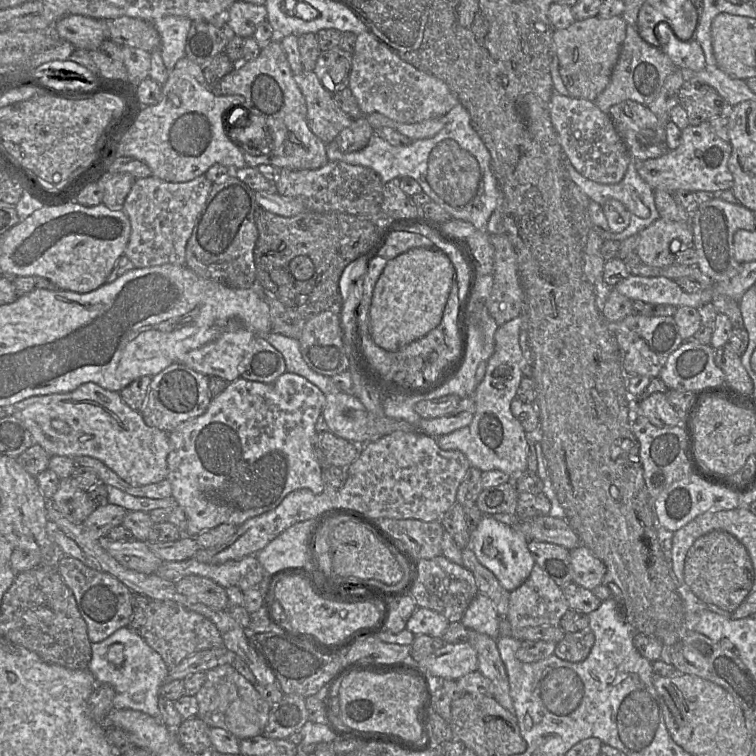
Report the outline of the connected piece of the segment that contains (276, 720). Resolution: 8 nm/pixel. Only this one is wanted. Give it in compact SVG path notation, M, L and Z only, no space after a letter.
M284 694L280 702L271 705L263 735L271 739L288 739L300 732L308 720L305 698L298 694Z

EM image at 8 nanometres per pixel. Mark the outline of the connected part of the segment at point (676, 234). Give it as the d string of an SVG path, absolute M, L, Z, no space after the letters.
M659 217L639 233L635 252L642 262L652 267L672 265L677 253L693 247L689 222L675 222Z

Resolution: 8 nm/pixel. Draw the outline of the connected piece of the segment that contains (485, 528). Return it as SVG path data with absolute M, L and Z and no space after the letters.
M483 515L476 529L470 533L470 548L479 562L489 569L508 591L519 587L530 575L535 560L528 549L529 539L515 527L502 523L491 515Z

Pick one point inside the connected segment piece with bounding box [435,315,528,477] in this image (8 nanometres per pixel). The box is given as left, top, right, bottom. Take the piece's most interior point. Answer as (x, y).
(494, 440)

